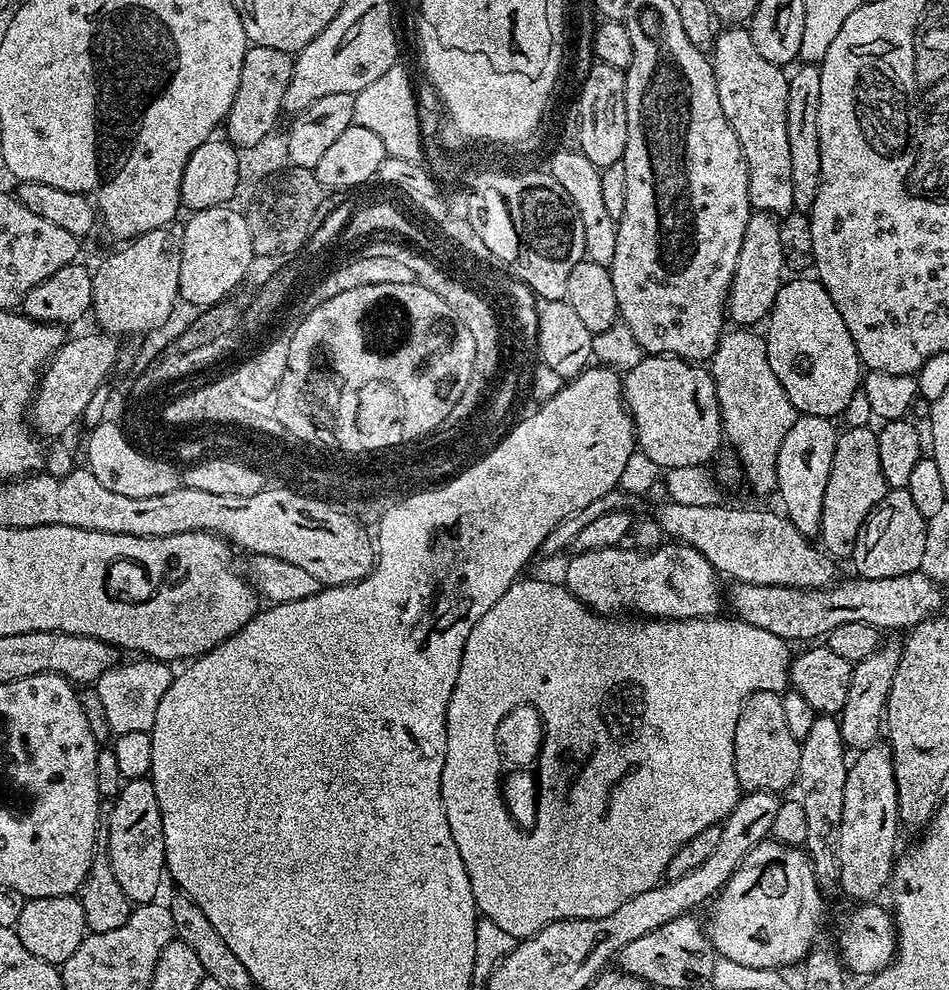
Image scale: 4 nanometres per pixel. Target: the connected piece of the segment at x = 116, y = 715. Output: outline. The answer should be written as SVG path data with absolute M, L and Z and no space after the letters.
M132 658L129 664L117 663L116 667L106 670L95 682L95 690L102 706L106 709L106 722L110 722L110 730L116 736L144 731L151 733L154 718L158 718L158 706L162 702L162 694L170 690L170 682L174 675L171 663L163 660Z

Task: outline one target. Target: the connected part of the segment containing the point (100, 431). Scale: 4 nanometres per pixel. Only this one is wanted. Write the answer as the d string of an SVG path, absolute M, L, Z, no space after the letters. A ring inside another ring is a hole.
M103 422L94 426L88 433L88 461L86 467L89 472L102 482L102 486L109 490L115 490L122 494L127 491L130 496L138 498L154 498L154 494L170 494L170 490L178 490L182 487L182 472L171 459L163 459L158 456L149 455L147 452L137 451L137 456L128 464L128 484L124 485L124 438L125 429L116 424Z

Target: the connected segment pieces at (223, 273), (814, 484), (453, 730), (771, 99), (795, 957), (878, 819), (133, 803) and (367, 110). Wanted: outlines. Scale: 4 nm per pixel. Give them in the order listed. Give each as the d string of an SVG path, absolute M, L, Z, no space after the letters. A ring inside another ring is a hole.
M233 206L207 208L193 212L182 224L182 270L180 300L193 304L196 310L211 309L220 300L227 300L245 282L253 257L250 228L243 211Z
M799 415L789 433L782 440L782 447L778 452L776 463L776 496L779 497L781 509L795 529L806 537L815 537L821 526L822 498L825 497L826 482L830 478L830 468L833 465L834 446L838 435L838 428L829 417L820 415Z
M521 578L515 580L478 618L478 622L470 630L470 638L466 638L466 646L462 654L462 666L458 666L458 682L450 694L450 702L446 710L446 758L442 766L442 806L446 810L446 822L450 822L450 834L454 834L454 846L458 846L458 854L462 854L462 866L466 866L466 874L470 878L470 890L474 894L479 915L490 919L497 926L502 926L507 933L517 938L527 938L536 935L548 924L553 924L559 920L597 920L606 918L618 910L624 902L630 902L638 894L656 887L665 879L670 858L678 854L678 850L694 834L702 834L702 830L717 827L734 810L734 806L740 801L742 789L738 782L738 774L734 770L734 726L738 726L738 714L746 702L746 698L752 692L774 692L783 693L789 687L788 684L788 648L789 641L778 638L778 634L770 634L770 630L761 630L758 626L750 626L745 620L729 618L729 620L720 620L721 618L701 618L699 620L662 620L659 618L609 618L602 616L598 612L593 612L577 598L573 592L568 591L563 583L551 584L548 580L527 580ZM616 644L620 644L620 776L608 776L608 648L612 648L612 656L616 656ZM596 648L604 648L604 656L596 652Z
M728 26L717 31L716 45L711 50L710 59L714 82L718 86L718 102L722 102L722 114L726 114L734 134L738 134L742 154L746 158L748 197L753 209L773 214L791 213L794 182L790 182L790 142L786 142L786 94L789 73L781 65L766 62L766 58L758 54L758 46L754 46L752 33L744 26Z
M771 838L766 839L758 846L754 846L754 850L750 850L750 854L746 854L746 858L742 858L742 862L740 863L740 867L736 869L736 873L726 881L724 889L716 893L714 899L711 901L710 907L707 909L707 911L709 910L708 929L706 929L708 943L717 957L730 959L743 966L784 970L787 969L787 964L790 964L789 966L799 965L817 943L816 935L820 932L820 919L824 916L823 895L825 896L825 893L822 891L820 885L816 883L816 875L812 869L812 863L809 862L807 851L803 847L780 844Z
M886 742L869 744L859 749L848 765L846 790L842 790L842 830L838 834L838 862L840 863L839 891L844 891L852 902L872 902L880 891L889 887L892 870L898 859L896 828L900 824L898 786L894 782L892 747Z
M151 779L129 780L111 801L112 812L106 819L108 825L108 867L114 870L122 894L133 905L151 904L160 892L160 879L165 879L164 835L158 794L154 794Z
M397 62L393 68L386 70L382 78L370 82L361 92L355 93L353 124L366 126L373 134L378 134L385 153L394 159L416 162L423 154L422 140L419 138L419 116L416 109L417 89L412 86L408 72L403 63Z

